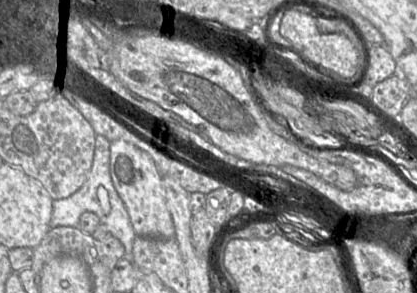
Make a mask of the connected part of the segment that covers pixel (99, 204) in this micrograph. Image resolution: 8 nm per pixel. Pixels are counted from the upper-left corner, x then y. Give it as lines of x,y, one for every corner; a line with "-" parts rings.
96,134
94,156
88,177
84,184
71,196
53,200
50,228
59,226
78,228
80,216
86,211
91,211
99,217
100,223
107,228
108,232
123,244
126,258
131,259
133,242
137,235
126,207
113,186
109,164
110,141
104,136

